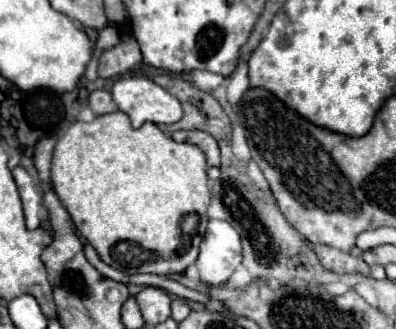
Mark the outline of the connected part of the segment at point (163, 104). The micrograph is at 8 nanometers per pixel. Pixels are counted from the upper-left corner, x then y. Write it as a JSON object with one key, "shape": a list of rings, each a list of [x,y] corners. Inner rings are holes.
{"shape":[[[127,75],[117,79],[111,95],[117,107],[125,115],[129,115],[135,129],[147,121],[155,125],[177,123],[183,115],[181,103],[163,87],[143,75]]]}

